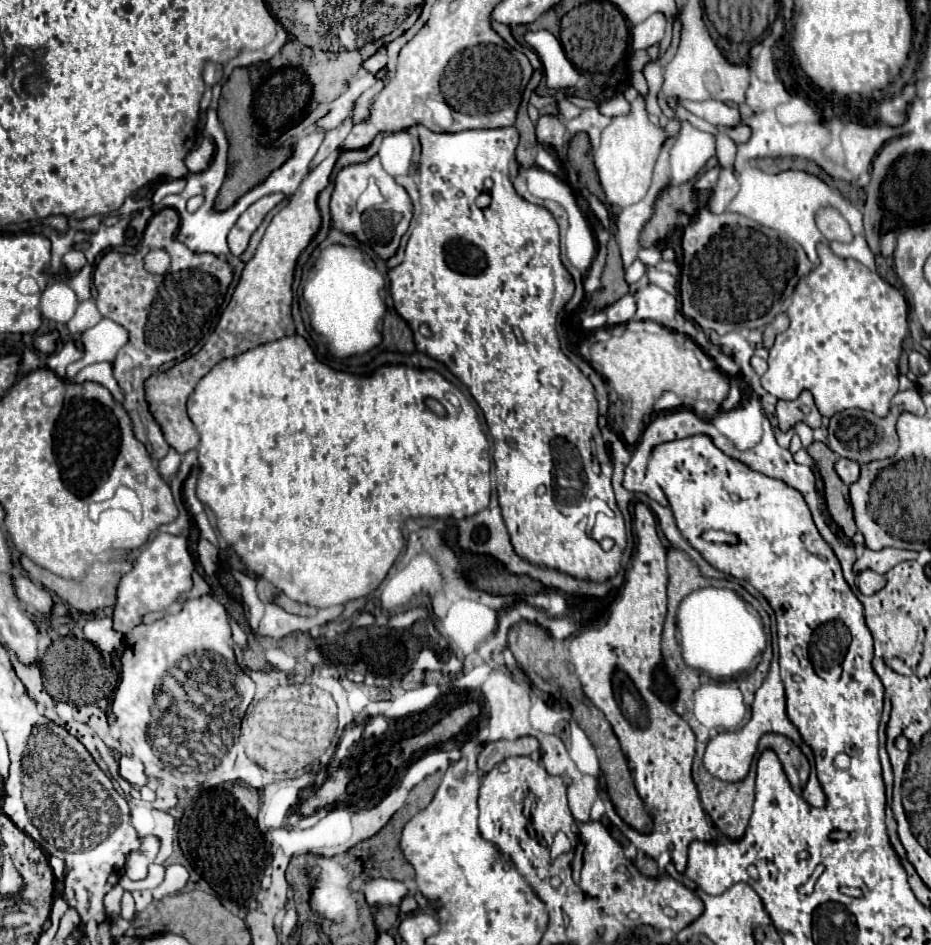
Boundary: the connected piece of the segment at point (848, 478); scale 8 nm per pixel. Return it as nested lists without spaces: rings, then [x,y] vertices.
[[[837,457],[837,461],[835,461],[835,471],[837,471],[837,475],[841,477],[843,483],[851,485],[851,483],[855,483],[857,477],[859,477],[859,463],[847,461],[847,459],[843,459],[843,457]]]

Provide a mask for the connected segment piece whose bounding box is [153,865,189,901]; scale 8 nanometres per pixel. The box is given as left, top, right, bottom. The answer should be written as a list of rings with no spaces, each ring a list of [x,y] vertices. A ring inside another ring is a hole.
[[[169,865],[167,873],[165,873],[165,881],[153,891],[155,901],[163,899],[167,895],[183,891],[183,887],[187,885],[187,881],[189,881],[189,873],[187,873],[187,869],[183,865]]]

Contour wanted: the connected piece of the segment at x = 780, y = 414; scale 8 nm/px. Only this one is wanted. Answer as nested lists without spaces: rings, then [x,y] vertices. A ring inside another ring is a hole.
[[[803,391],[795,401],[777,401],[775,413],[781,431],[789,431],[799,421],[807,423],[811,429],[821,427],[821,415],[809,391]]]

